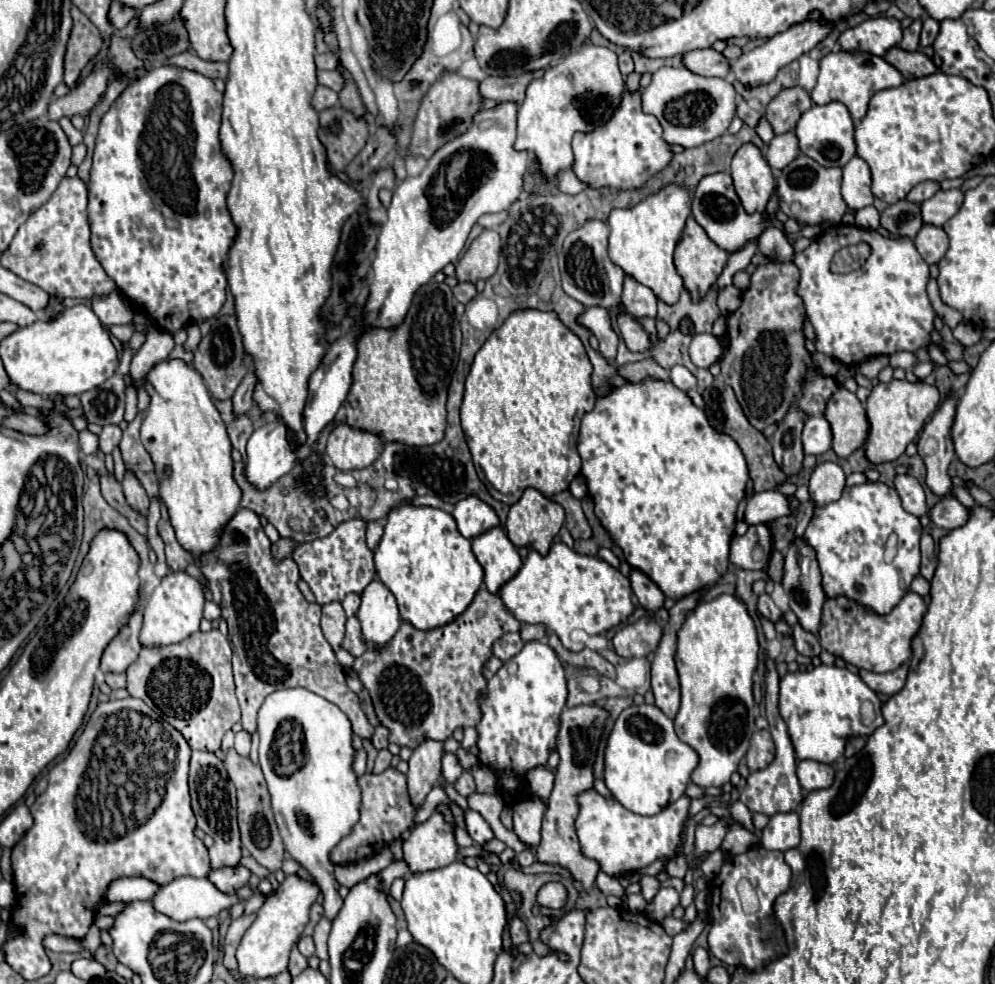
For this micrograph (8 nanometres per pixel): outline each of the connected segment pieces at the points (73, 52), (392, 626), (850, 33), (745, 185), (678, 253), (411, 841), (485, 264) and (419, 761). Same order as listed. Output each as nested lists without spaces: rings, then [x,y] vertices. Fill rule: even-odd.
[[[72,7],[72,19],[74,19],[74,29],[68,41],[66,61],[64,61],[64,83],[66,85],[76,83],[84,65],[100,51],[100,45],[102,45],[102,37],[98,29],[78,7]]]
[[[374,579],[360,593],[362,603],[358,609],[358,619],[362,623],[362,635],[368,647],[386,647],[388,639],[400,627],[400,613],[396,599],[388,587]]]
[[[872,17],[864,23],[846,29],[838,43],[844,51],[872,51],[874,55],[886,55],[902,39],[900,21],[894,17]]]
[[[744,143],[736,151],[730,175],[734,179],[734,187],[744,209],[748,213],[762,213],[774,191],[776,181],[766,157],[754,143]]]
[[[688,217],[684,233],[682,233],[682,237],[674,249],[674,265],[676,265],[678,275],[684,281],[684,287],[690,291],[694,301],[704,297],[704,293],[708,289],[712,289],[712,285],[716,283],[718,275],[722,273],[722,269],[726,265],[726,259],[728,259],[728,253],[724,249],[720,249],[692,217]]]
[[[432,813],[428,821],[416,825],[404,841],[404,859],[410,871],[430,871],[446,867],[458,859],[458,845],[454,839],[454,823],[448,823],[442,813]]]
[[[484,229],[456,263],[456,279],[472,281],[488,279],[496,273],[500,255],[500,235],[494,229]]]
[[[424,739],[410,757],[408,769],[408,791],[410,799],[416,807],[420,807],[428,795],[428,791],[442,779],[442,755],[444,741]]]

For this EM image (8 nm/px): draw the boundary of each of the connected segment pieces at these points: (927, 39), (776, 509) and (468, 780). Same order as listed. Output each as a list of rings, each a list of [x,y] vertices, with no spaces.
[[[926,17],[926,19],[924,19],[922,37],[920,37],[920,45],[922,45],[922,47],[928,47],[928,45],[934,43],[934,39],[936,39],[936,35],[938,35],[938,27],[940,27],[940,23],[938,23],[936,19],[932,19],[932,17]]]
[[[762,491],[754,493],[750,497],[750,503],[744,513],[744,521],[748,525],[758,525],[758,523],[770,523],[778,517],[791,515],[790,501],[786,495],[778,491]]]
[[[464,771],[464,773],[460,775],[460,779],[454,783],[454,787],[456,787],[456,791],[458,791],[460,795],[464,795],[464,797],[472,795],[472,793],[476,791],[476,783],[474,783],[472,773],[470,773],[470,771]]]

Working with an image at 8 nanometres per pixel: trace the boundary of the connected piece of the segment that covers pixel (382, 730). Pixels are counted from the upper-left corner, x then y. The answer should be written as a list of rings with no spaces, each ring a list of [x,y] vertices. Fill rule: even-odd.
[[[378,725],[378,727],[376,727],[376,733],[374,733],[374,737],[372,737],[374,747],[376,747],[376,749],[386,749],[386,747],[388,747],[388,735],[390,735],[390,731],[388,731],[384,725]]]

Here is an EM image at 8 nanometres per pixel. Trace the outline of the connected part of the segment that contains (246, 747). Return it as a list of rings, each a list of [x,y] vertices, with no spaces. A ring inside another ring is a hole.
[[[242,729],[242,731],[236,733],[234,749],[236,749],[240,755],[248,755],[248,753],[250,753],[250,733],[248,733],[248,731]]]

